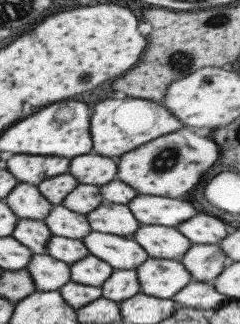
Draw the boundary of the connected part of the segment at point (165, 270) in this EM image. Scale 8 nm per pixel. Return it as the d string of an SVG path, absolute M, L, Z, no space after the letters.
M146 259L138 269L140 291L154 298L170 299L174 293L190 283L188 271L172 259Z

